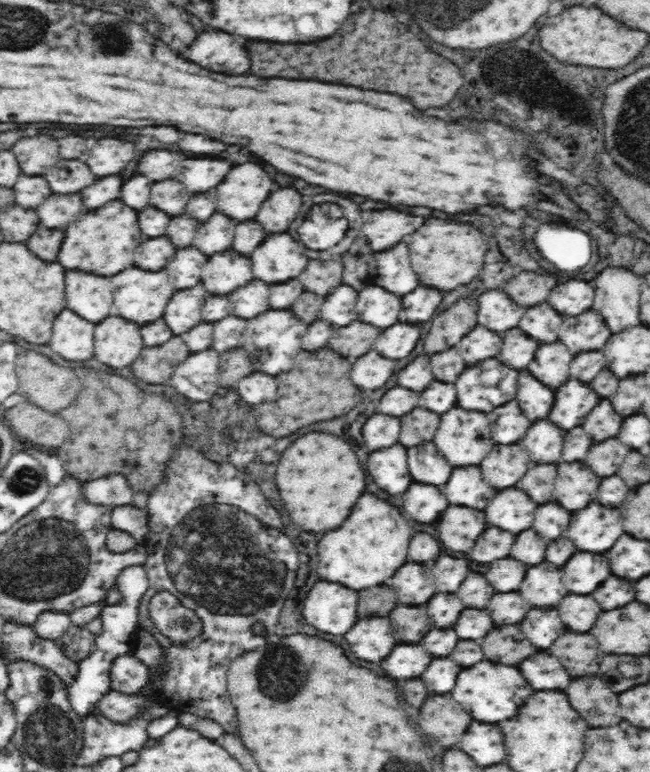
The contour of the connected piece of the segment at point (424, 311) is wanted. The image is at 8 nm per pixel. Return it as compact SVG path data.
M418 286L414 292L402 298L400 322L410 322L410 324L426 322L434 316L440 302L442 302L442 294L438 290Z

